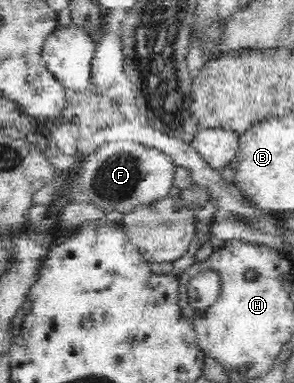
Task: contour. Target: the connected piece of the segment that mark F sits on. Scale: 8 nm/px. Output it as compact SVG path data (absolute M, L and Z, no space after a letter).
M124 141L118 145L102 145L84 161L84 169L77 176L84 199L98 205L105 213L118 211L125 214L138 205L148 205L168 195L174 187L176 163L164 152L140 143Z

